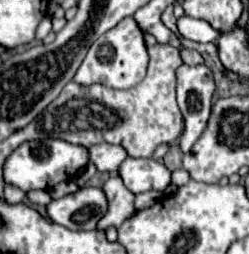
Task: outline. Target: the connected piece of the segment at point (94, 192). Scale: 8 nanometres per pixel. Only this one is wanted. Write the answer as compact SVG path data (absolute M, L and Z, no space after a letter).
M82 187L76 193L56 199L48 205L50 219L72 231L96 229L106 211L108 201L100 187Z

